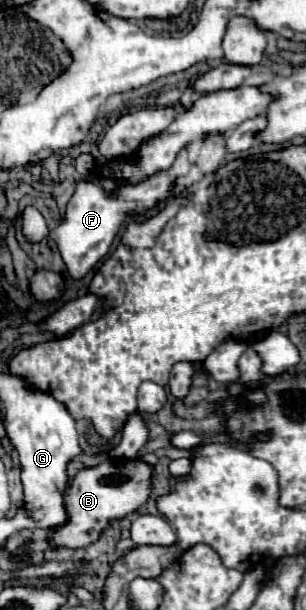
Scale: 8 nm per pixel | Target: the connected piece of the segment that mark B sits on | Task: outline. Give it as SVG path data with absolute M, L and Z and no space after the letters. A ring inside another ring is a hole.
M106 460L98 466L80 470L66 492L66 512L68 522L50 530L50 538L54 546L64 548L84 548L98 540L100 532L108 526L108 522L116 518L124 518L136 512L150 496L150 476L152 468L148 464L140 464L140 460ZM142 472L142 480L140 480Z

